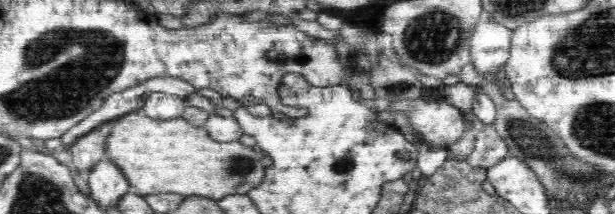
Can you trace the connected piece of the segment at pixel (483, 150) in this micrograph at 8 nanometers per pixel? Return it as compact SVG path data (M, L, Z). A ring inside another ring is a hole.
M482 125L475 134L474 150L466 158L471 167L488 168L510 155L505 140L494 126Z

